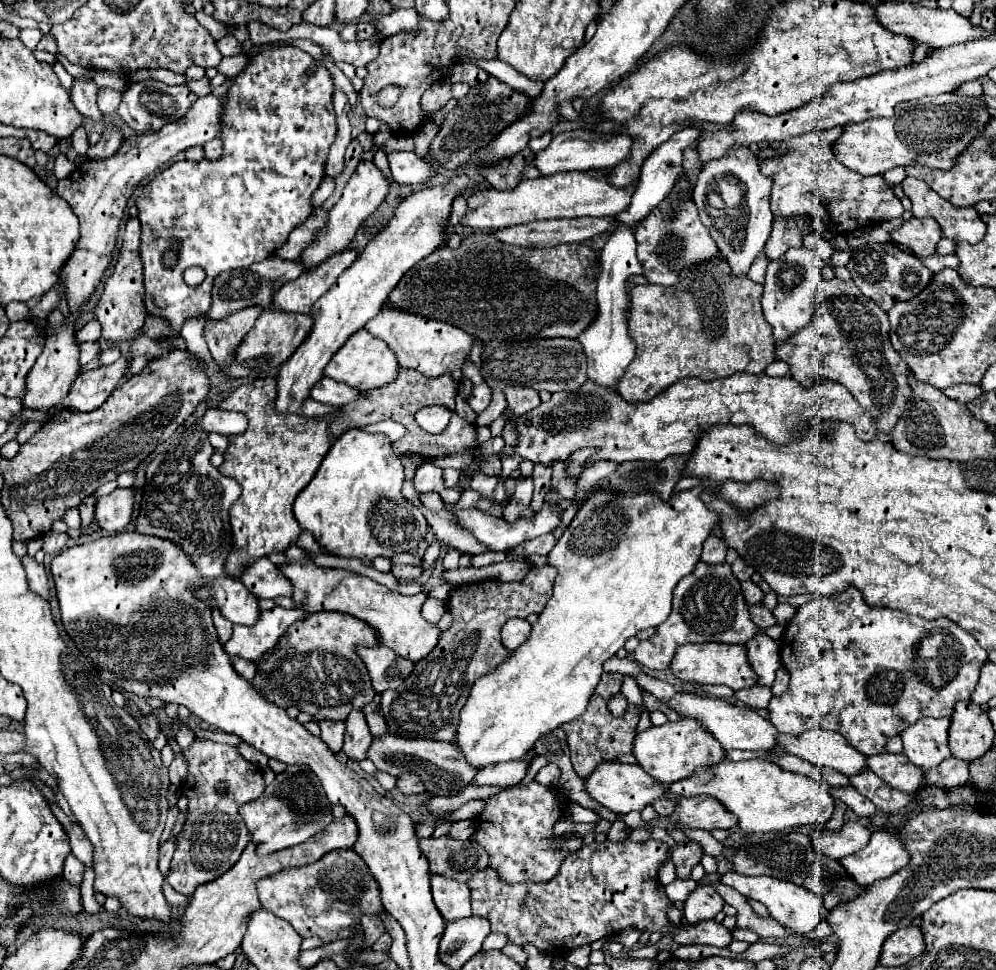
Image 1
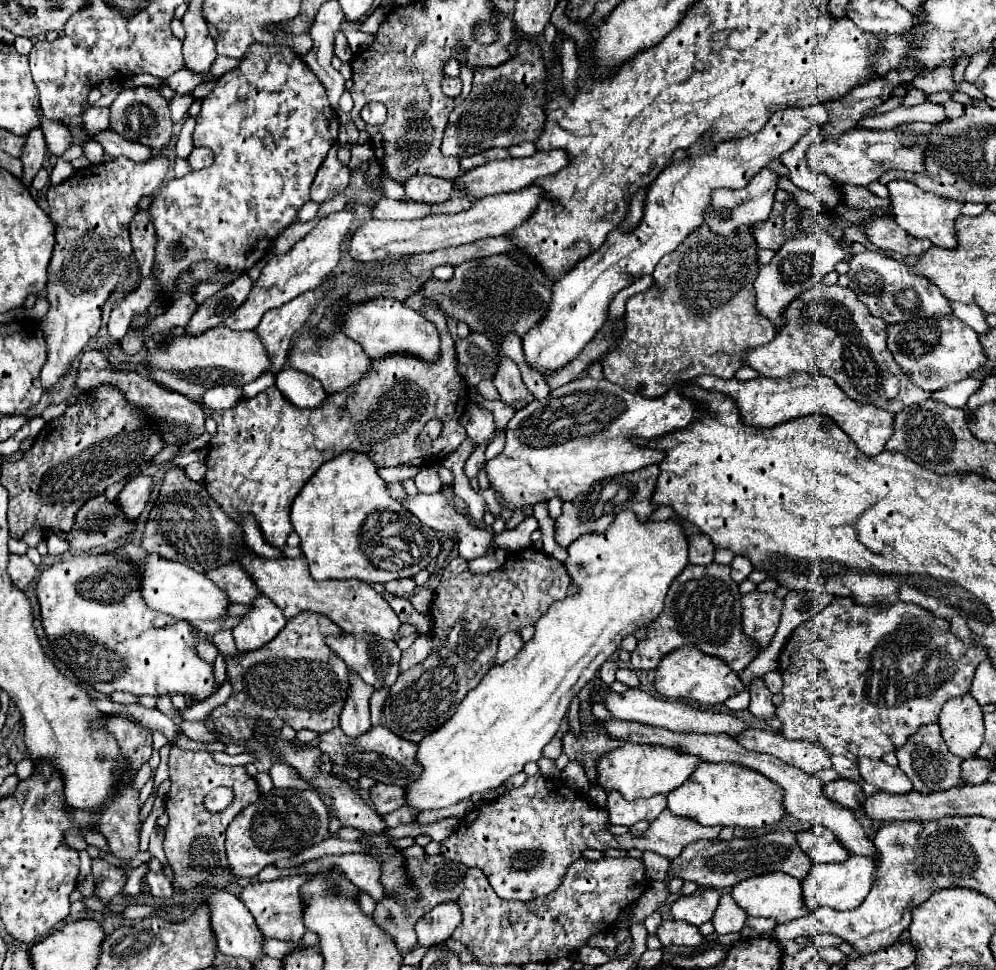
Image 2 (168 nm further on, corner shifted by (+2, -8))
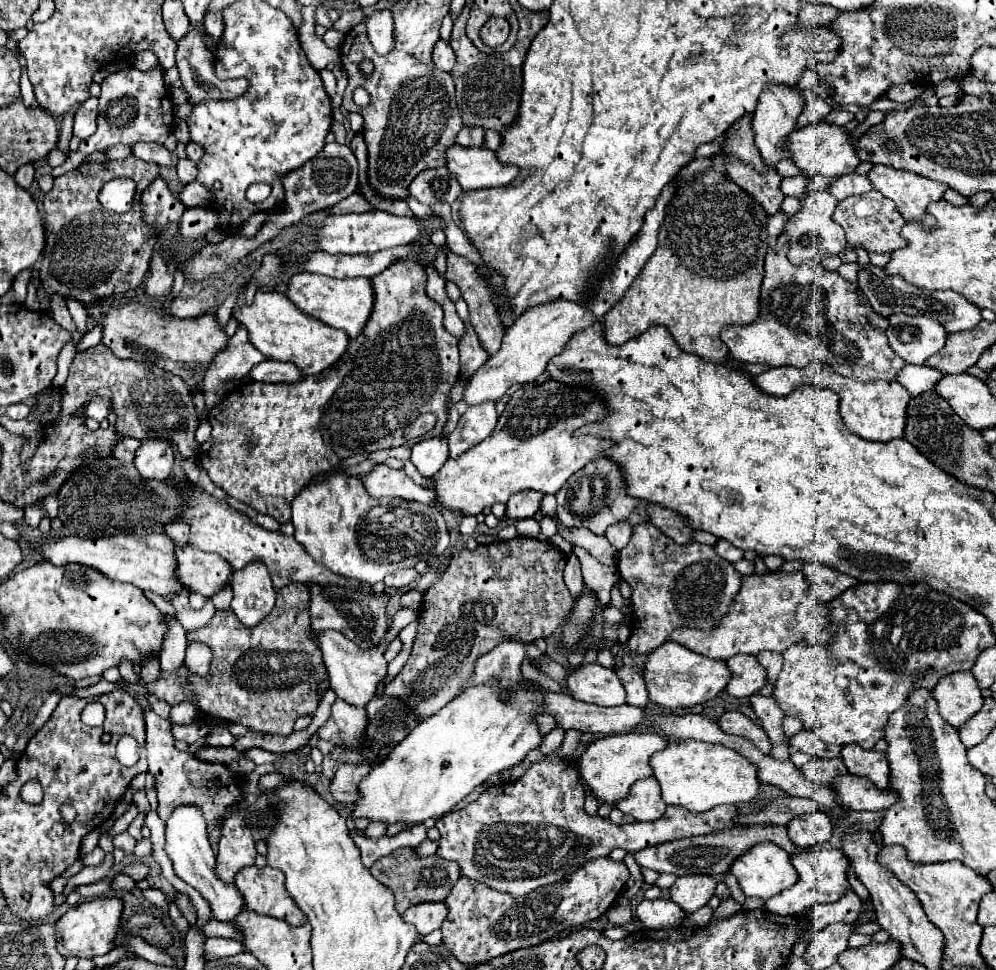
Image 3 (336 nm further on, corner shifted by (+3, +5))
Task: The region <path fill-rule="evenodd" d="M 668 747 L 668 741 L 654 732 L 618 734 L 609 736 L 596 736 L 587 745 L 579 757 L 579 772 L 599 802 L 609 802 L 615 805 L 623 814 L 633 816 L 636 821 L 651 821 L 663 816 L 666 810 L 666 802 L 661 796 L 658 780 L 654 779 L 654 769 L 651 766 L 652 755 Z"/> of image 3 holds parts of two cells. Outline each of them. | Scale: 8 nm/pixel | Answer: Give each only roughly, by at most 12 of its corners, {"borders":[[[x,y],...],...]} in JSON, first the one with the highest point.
{"borders":[[[654,732],[596,736],[579,772],[599,802],[626,798],[668,747]],[[653,776],[636,781],[615,808],[636,821],[663,816],[666,802]]]}

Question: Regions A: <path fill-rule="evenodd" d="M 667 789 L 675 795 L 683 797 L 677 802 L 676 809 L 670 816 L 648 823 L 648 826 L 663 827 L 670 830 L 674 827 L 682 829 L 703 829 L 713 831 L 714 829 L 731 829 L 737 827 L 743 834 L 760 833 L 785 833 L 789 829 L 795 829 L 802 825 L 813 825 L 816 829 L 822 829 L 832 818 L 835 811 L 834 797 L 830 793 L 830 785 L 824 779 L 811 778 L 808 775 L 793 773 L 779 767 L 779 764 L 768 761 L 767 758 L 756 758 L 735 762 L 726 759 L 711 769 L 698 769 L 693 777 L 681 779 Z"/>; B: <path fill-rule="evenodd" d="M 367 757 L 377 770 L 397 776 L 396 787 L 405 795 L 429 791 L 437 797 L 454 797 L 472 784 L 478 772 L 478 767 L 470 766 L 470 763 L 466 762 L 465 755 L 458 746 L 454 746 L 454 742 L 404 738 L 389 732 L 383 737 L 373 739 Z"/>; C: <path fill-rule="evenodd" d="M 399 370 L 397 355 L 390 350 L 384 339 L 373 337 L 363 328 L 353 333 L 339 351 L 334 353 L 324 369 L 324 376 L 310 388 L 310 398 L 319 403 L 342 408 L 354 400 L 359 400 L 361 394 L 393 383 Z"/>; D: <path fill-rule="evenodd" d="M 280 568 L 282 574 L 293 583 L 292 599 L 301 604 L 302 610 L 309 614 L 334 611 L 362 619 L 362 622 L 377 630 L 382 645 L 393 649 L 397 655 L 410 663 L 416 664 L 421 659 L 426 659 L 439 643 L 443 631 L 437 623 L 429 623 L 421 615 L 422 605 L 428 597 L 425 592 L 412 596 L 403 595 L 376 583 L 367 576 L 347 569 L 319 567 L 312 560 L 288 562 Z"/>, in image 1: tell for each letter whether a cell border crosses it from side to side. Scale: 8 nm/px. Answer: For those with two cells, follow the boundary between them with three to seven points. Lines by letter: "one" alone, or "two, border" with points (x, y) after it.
A: two, border (683, 798), (698, 794), (712, 795), (737, 818), (738, 825)
B: two, border (397, 776), (404, 772), (412, 771), (420, 778), (426, 790)
C: two, border (324, 376), (344, 381), (362, 393)
D: one

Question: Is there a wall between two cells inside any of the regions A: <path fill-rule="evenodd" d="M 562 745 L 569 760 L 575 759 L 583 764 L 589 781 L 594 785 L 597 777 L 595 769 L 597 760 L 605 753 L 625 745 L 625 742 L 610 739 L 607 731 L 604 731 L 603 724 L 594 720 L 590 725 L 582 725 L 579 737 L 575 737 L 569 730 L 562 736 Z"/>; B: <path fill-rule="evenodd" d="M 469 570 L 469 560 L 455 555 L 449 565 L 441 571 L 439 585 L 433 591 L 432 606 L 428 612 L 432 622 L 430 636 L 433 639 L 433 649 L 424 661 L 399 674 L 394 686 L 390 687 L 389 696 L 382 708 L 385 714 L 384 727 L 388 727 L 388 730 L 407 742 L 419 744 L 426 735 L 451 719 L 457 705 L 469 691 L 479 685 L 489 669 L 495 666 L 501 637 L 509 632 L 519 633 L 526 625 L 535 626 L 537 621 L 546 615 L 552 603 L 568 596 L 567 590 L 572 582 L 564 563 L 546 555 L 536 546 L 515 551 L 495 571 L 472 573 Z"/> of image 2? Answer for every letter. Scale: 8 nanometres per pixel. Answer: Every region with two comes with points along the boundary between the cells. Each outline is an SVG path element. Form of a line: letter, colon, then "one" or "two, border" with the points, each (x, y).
A: one
B: one

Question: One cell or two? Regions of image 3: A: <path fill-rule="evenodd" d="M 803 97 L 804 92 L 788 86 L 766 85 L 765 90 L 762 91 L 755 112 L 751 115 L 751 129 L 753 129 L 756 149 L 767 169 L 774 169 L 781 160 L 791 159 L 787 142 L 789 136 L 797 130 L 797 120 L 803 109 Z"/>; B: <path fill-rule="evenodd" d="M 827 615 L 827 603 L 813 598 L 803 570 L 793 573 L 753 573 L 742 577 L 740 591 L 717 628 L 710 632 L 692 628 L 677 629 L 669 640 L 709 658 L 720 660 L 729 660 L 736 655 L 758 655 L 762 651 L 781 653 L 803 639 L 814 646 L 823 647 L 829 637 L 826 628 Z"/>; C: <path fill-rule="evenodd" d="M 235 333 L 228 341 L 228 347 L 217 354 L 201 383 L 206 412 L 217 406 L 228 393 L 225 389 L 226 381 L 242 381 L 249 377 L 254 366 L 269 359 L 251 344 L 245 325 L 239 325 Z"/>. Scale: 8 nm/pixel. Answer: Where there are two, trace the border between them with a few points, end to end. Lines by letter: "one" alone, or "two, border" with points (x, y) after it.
A: one
B: one
C: one

